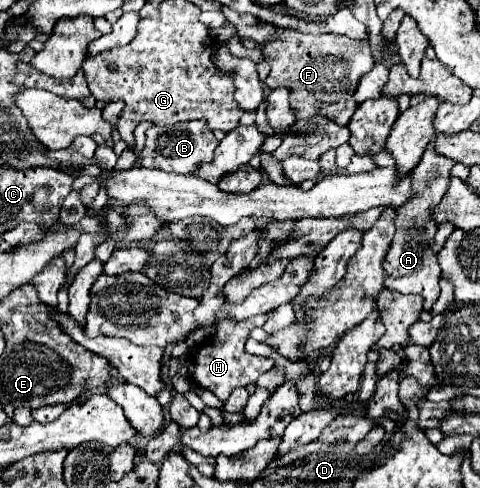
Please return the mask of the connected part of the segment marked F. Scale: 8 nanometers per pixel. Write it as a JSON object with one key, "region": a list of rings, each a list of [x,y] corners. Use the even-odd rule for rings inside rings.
{"region":[[[276,27],[276,33],[260,51],[264,61],[272,67],[266,77],[266,85],[270,89],[286,87],[290,91],[290,107],[296,113],[296,119],[322,115],[340,127],[346,127],[356,111],[352,95],[360,83],[360,77],[374,67],[368,41],[334,33],[310,35],[292,27]]]}

